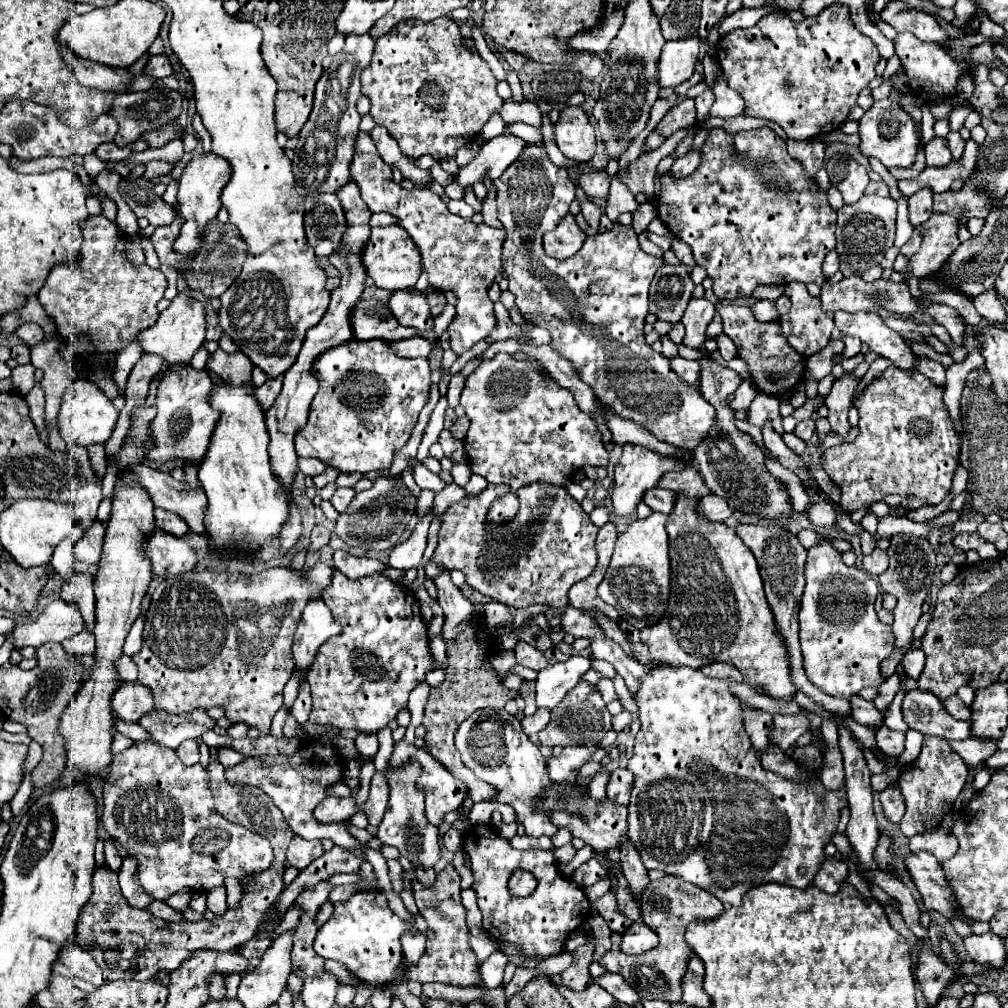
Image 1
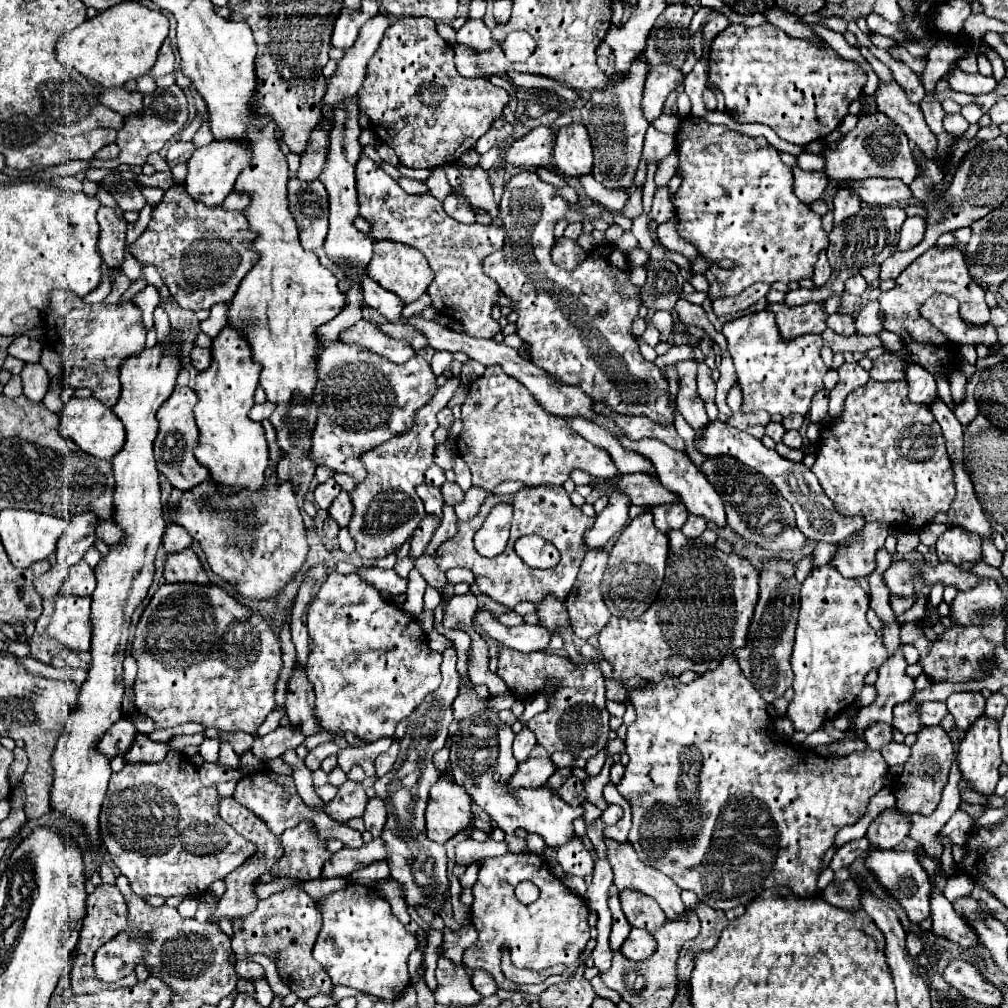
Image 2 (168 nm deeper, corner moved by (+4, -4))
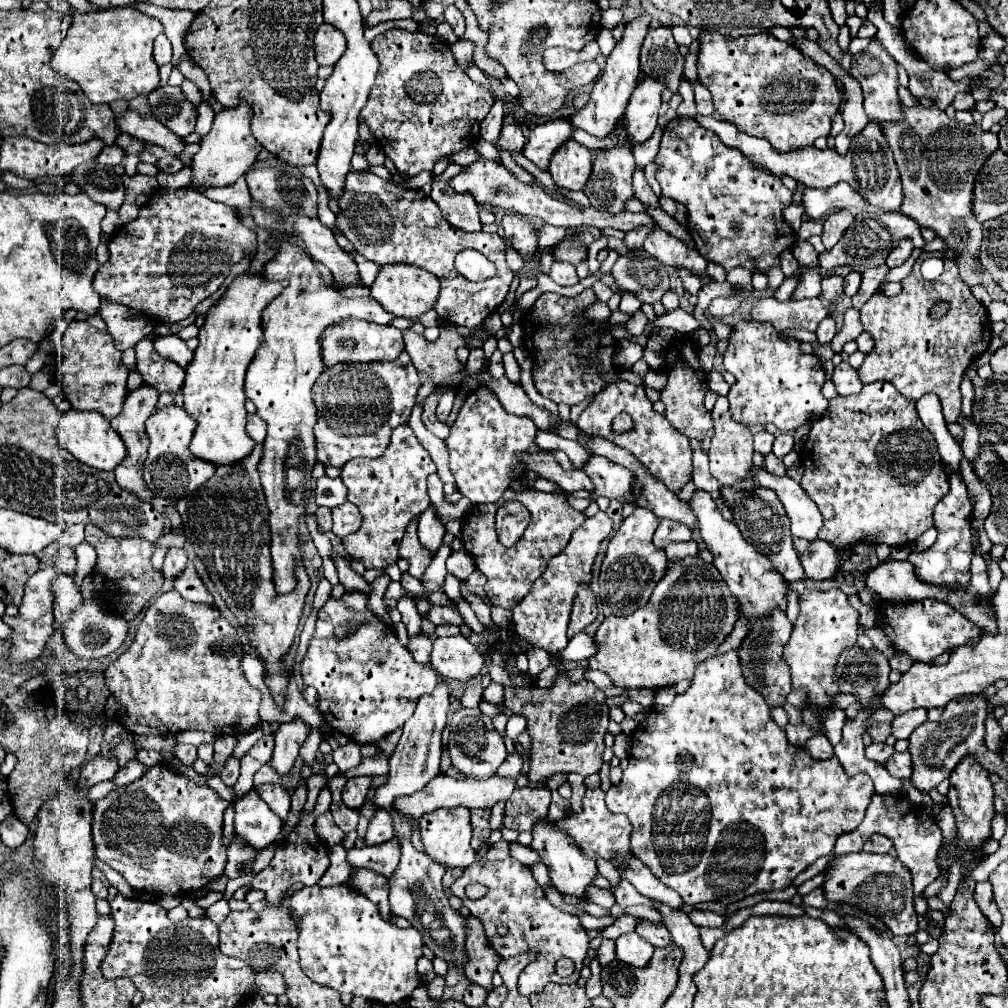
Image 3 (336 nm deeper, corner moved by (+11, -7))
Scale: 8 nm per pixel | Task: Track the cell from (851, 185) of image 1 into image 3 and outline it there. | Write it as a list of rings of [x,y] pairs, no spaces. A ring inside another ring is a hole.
[[[839,210],[839,212],[829,214],[829,216],[825,218],[821,238],[823,238],[823,244],[825,244],[827,250],[837,244],[839,236],[849,228],[849,224],[853,222],[853,218],[855,218],[855,216],[853,216],[849,210]]]

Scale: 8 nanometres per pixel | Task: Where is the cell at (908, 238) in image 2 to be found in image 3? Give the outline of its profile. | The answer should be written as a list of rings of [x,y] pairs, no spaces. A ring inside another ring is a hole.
[[[907,238],[907,240],[901,240],[897,248],[893,248],[893,252],[887,256],[887,264],[889,268],[895,268],[895,266],[901,266],[913,252],[913,242]]]

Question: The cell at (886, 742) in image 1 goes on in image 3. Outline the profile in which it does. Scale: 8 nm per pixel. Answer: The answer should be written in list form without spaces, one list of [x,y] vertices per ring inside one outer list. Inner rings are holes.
[[[893,752],[885,762],[885,770],[895,778],[909,778],[911,772],[911,756],[909,752]]]

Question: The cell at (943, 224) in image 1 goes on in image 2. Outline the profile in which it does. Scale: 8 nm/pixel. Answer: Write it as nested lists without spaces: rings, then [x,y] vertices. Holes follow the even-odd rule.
[[[932,247],[924,255],[920,255],[900,277],[896,279],[896,287],[892,291],[880,293],[880,313],[882,313],[882,327],[896,333],[904,341],[904,349],[912,355],[908,359],[898,359],[894,353],[890,353],[892,361],[880,361],[876,359],[870,377],[874,381],[906,381],[906,363],[916,363],[928,369],[936,377],[948,379],[952,371],[958,369],[956,361],[956,349],[958,345],[952,343],[944,333],[940,333],[930,321],[926,321],[920,315],[920,307],[932,293],[946,293],[960,301],[960,319],[970,325],[986,325],[990,321],[990,309],[984,301],[984,289],[970,277],[968,267],[962,259],[962,253],[958,249],[940,249]]]

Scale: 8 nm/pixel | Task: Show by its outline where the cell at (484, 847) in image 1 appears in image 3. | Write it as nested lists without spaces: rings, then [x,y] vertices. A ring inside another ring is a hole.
[[[505,858],[501,862],[481,862],[475,860],[471,866],[465,868],[463,876],[457,878],[451,886],[451,892],[463,900],[463,906],[469,908],[471,916],[481,920],[485,936],[491,944],[491,948],[501,958],[511,958],[519,952],[535,950],[539,952],[539,958],[531,962],[521,974],[519,974],[519,992],[523,996],[531,996],[541,992],[549,982],[553,984],[569,984],[577,982],[579,972],[583,968],[583,958],[589,950],[589,936],[585,928],[579,924],[579,918],[567,912],[557,910],[541,890],[541,886],[535,882],[531,868],[513,860]],[[467,884],[483,884],[487,886],[487,894],[479,900],[469,900],[465,896]],[[499,924],[505,924],[509,932],[505,936],[499,936],[495,930]],[[559,958],[571,958],[575,964],[575,972],[569,978],[561,978],[555,974],[555,964]]]

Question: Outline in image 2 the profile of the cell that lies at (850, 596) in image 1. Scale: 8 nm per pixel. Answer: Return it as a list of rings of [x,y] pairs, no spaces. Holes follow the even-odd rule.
[[[832,565],[814,569],[800,589],[800,615],[792,651],[794,699],[788,717],[796,731],[812,733],[824,721],[848,709],[864,687],[868,671],[878,669],[888,653],[876,631],[866,621],[868,593],[856,579],[844,579]]]

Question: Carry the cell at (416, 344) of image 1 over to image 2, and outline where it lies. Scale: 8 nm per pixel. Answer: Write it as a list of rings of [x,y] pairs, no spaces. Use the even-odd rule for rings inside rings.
[[[360,319],[356,321],[356,325],[352,325],[352,329],[344,329],[344,333],[340,333],[340,341],[346,345],[360,345],[396,363],[404,363],[416,355],[408,341],[396,341],[388,337],[380,329],[380,323],[368,319]]]

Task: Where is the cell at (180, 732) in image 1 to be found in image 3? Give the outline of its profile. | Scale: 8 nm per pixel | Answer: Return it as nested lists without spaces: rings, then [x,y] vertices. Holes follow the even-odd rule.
[[[135,758],[135,760],[129,760],[125,766],[119,768],[119,772],[115,774],[113,782],[115,782],[115,786],[125,786],[125,784],[141,778],[145,772],[147,772],[147,766],[141,764],[141,762]]]

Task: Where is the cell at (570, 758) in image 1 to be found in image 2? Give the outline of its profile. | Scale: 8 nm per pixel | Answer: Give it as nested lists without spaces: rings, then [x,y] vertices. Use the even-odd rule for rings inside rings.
[[[528,759],[522,761],[512,775],[512,793],[522,787],[540,787],[548,781],[548,777],[556,771],[550,759]]]

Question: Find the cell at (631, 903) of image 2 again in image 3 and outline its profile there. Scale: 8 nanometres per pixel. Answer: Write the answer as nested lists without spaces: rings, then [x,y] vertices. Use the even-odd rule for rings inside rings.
[[[637,920],[637,928],[635,932],[639,936],[643,936],[647,942],[651,942],[653,946],[665,946],[671,942],[671,936],[669,936],[669,930],[663,926],[663,924],[653,924],[649,920]]]

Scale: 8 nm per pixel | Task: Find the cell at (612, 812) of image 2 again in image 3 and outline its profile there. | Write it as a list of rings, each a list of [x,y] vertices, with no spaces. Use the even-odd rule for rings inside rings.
[[[601,788],[587,790],[585,796],[583,796],[583,810],[579,814],[567,814],[561,822],[557,822],[557,826],[565,828],[587,856],[599,854],[599,856],[609,860],[611,852],[627,852],[629,850],[631,824],[629,824],[625,814],[613,814],[607,808],[605,792]]]

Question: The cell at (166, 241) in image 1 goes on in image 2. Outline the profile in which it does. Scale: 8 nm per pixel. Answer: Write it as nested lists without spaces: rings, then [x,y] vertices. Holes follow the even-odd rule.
[[[176,185],[164,193],[164,199],[152,211],[146,231],[126,251],[140,265],[154,265],[158,269],[180,307],[200,311],[234,297],[240,281],[260,257],[250,249],[252,239],[256,239],[256,233],[250,231],[240,211],[226,211],[222,205],[208,209],[192,201],[182,185]]]

